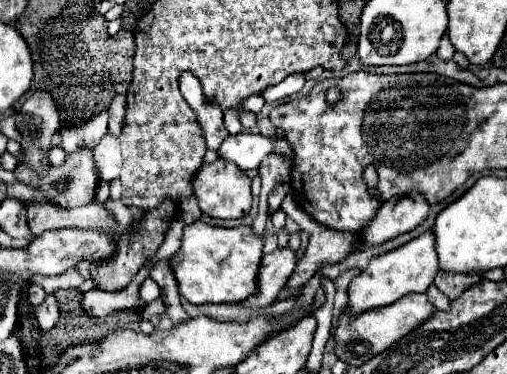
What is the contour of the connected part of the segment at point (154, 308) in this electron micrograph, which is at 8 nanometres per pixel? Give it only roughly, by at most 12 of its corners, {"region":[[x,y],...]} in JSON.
{"region":[[161,299],[147,303],[141,317],[149,319],[151,315],[163,315],[165,303]]}

